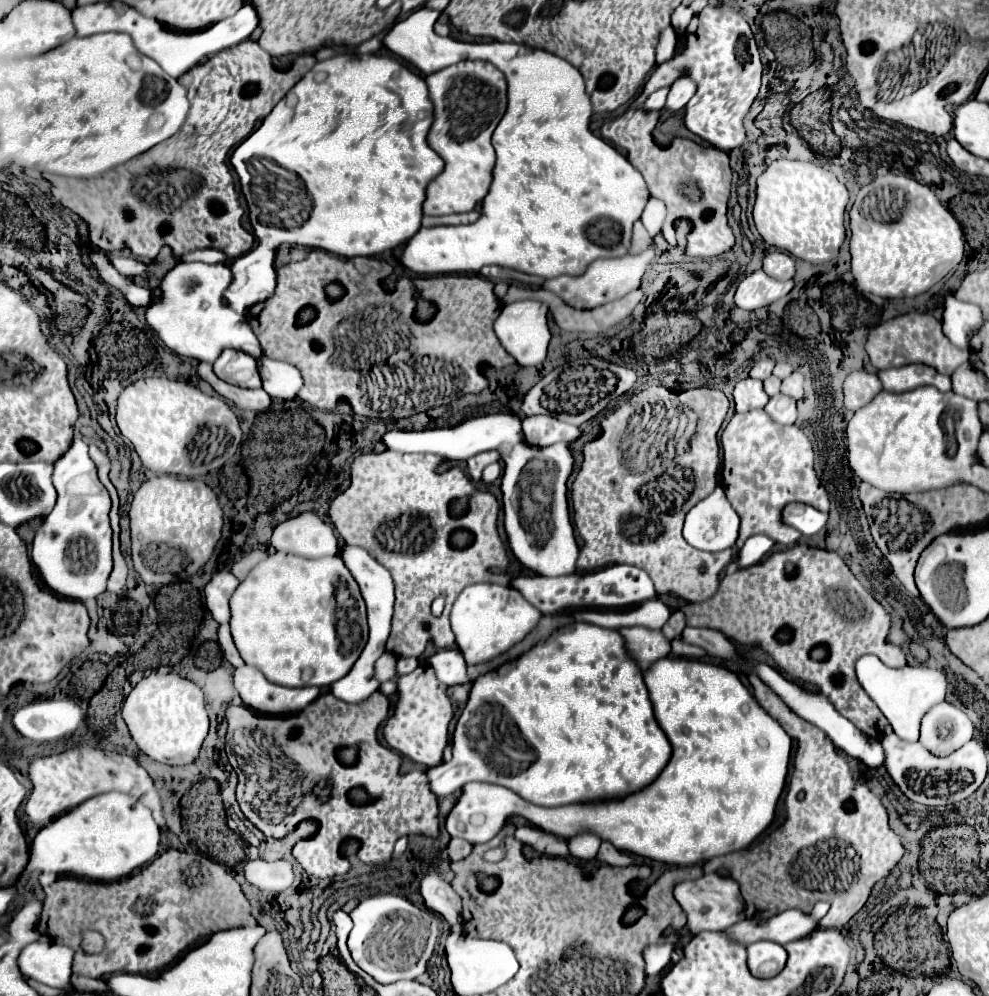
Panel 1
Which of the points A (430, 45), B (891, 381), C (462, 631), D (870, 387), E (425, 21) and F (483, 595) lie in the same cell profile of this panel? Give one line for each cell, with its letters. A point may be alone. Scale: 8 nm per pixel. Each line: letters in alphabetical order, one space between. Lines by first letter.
A E
B
C F
D

